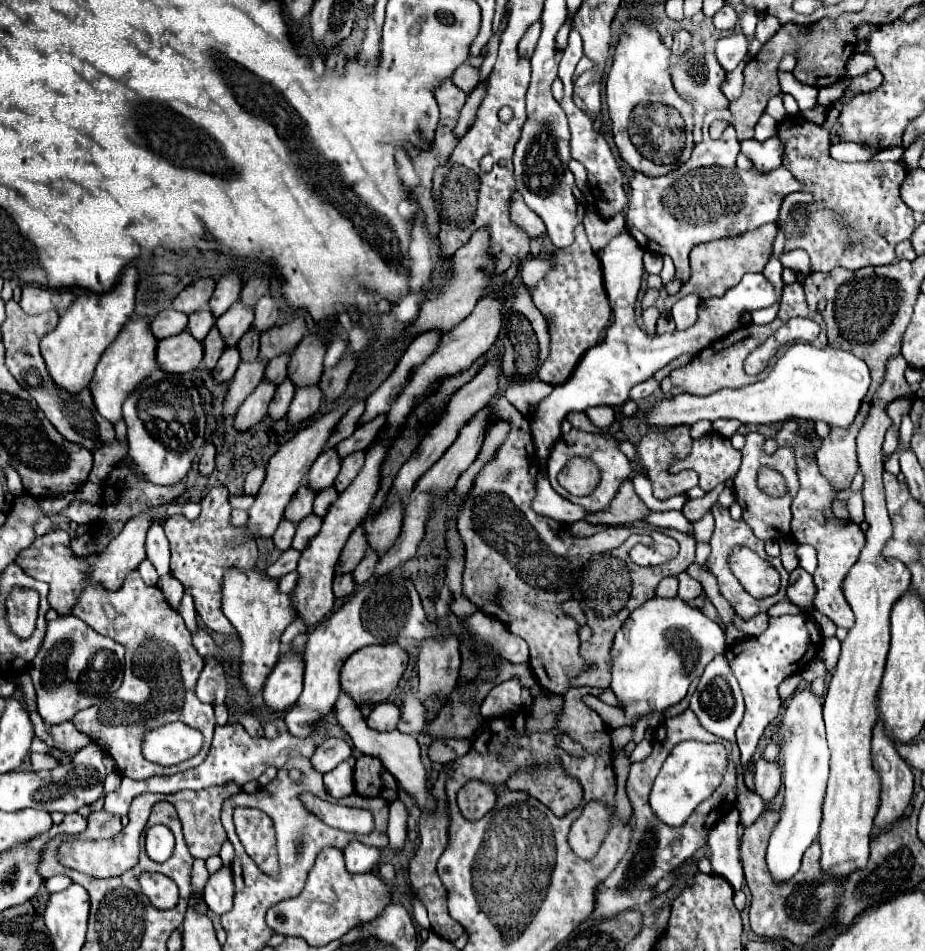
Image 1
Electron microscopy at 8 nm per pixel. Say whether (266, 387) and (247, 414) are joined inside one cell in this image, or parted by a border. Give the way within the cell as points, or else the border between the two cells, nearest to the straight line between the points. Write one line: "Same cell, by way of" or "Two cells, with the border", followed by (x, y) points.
Same cell, by way of (252, 401)

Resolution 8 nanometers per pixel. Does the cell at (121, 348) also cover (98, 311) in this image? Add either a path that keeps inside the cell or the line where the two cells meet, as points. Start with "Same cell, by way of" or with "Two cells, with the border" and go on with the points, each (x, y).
Two cells, with the border (88, 388), (103, 352), (117, 339), (125, 324), (132, 320), (134, 316)

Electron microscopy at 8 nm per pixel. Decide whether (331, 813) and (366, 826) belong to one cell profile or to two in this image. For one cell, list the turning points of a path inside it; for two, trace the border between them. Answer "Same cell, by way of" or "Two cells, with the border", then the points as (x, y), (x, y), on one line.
Same cell, by way of (349, 822)

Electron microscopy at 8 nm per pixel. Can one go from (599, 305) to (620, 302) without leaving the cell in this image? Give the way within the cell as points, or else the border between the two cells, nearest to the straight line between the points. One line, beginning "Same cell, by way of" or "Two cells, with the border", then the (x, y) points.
Two cells, with the border (569, 379), (575, 371), (577, 364), (585, 355), (585, 352), (601, 341), (612, 317), (611, 305), (604, 287), (598, 255)

